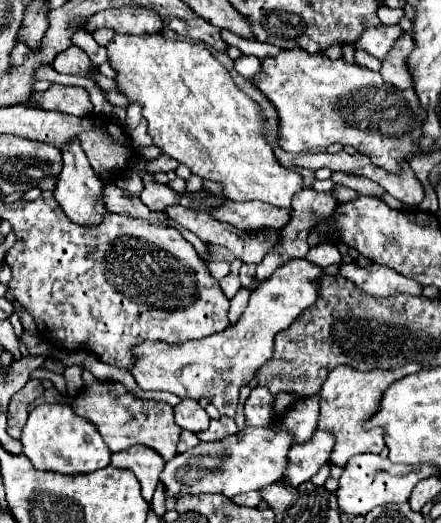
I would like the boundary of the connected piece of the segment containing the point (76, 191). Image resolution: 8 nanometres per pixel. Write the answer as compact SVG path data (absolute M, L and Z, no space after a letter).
M71 143L71 147L63 147L63 175L59 175L59 185L55 187L55 201L63 207L69 219L73 223L79 223L83 227L97 227L103 217L109 213L103 203L103 181L95 171L89 167L87 157L83 155L83 149L79 143Z

